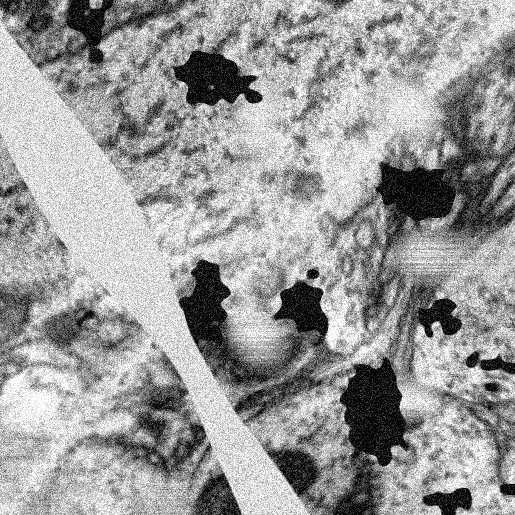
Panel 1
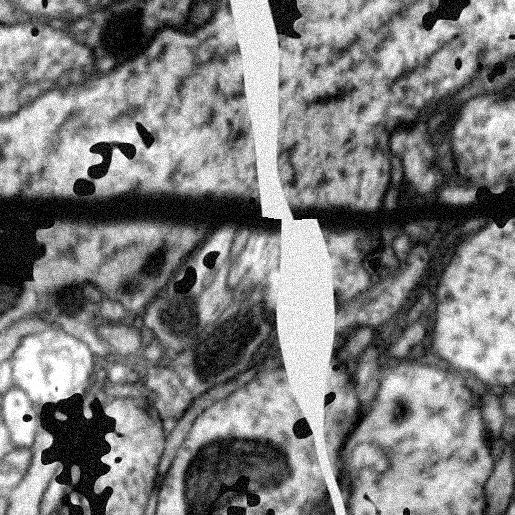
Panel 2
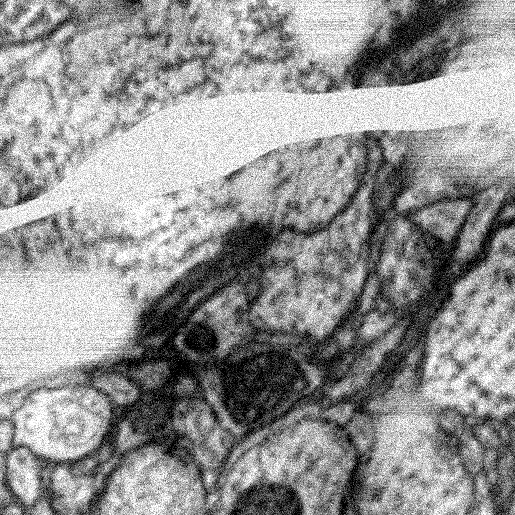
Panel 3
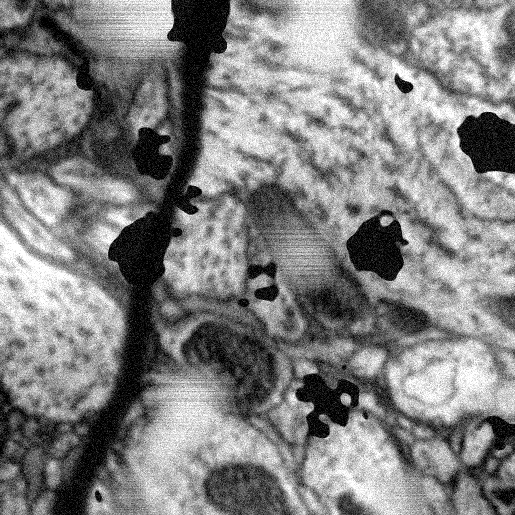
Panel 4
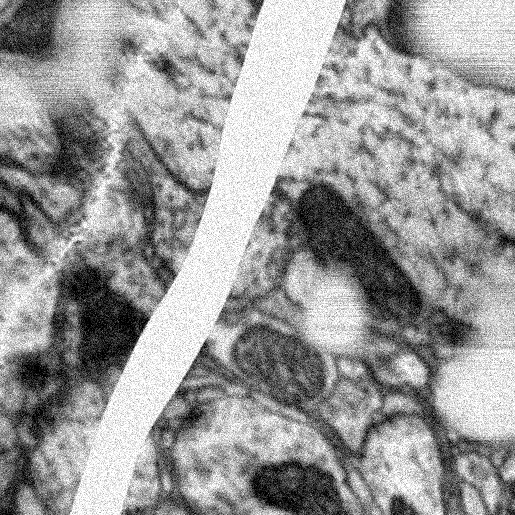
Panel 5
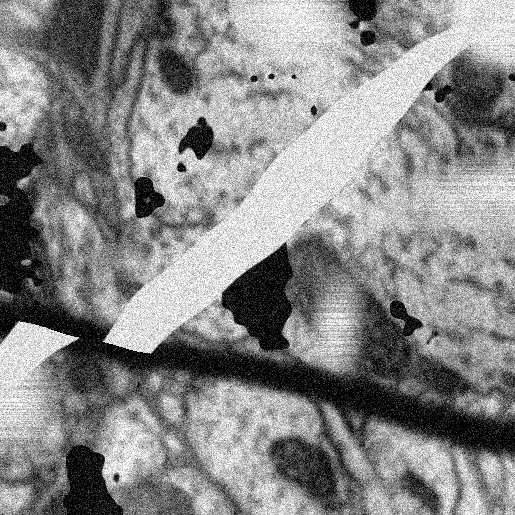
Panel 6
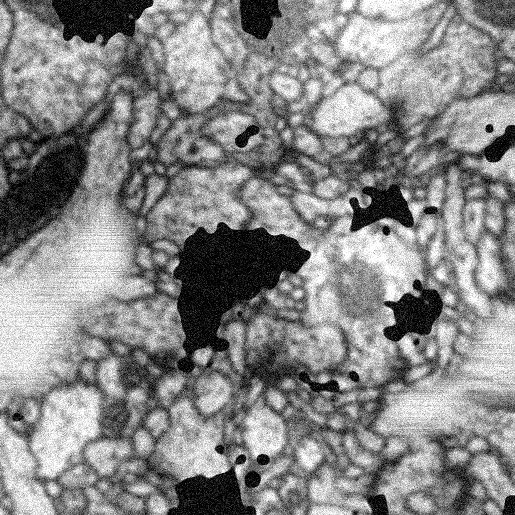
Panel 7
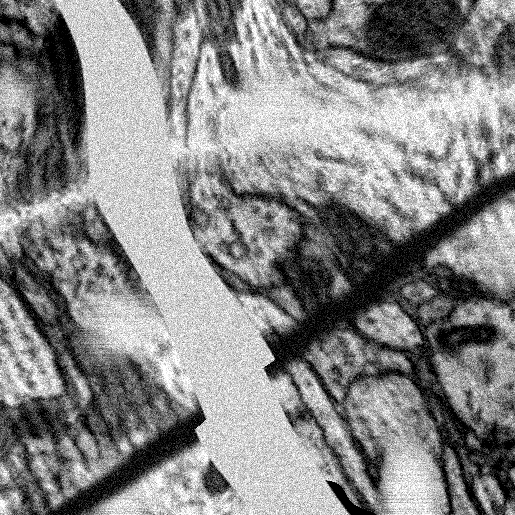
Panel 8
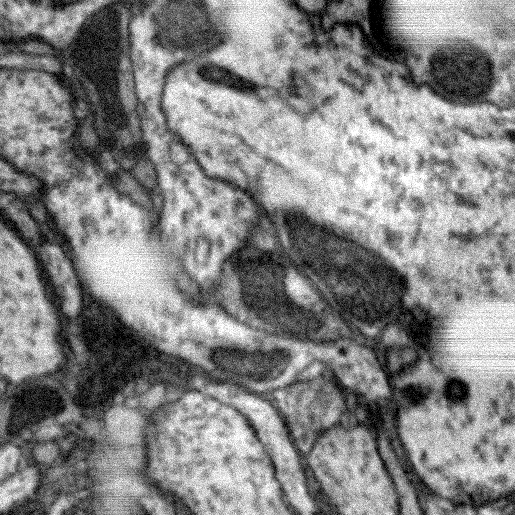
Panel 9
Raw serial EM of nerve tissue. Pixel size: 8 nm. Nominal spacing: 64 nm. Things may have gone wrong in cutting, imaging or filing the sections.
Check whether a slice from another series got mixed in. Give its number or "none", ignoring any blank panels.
7

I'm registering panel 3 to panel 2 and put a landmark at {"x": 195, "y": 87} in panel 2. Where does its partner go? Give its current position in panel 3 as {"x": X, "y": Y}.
{"x": 181, "y": 33}

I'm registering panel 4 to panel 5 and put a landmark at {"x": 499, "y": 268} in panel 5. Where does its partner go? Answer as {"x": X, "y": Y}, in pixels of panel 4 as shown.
{"x": 445, "y": 259}

